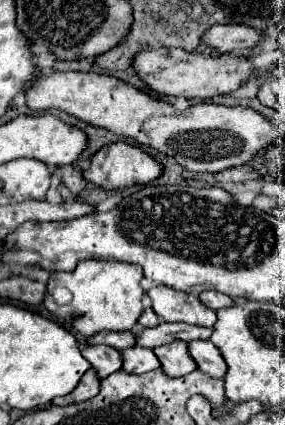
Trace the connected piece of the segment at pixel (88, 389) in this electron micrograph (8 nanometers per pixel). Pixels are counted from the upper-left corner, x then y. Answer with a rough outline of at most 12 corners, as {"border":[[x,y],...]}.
{"border":[[89,370],[71,394],[53,400],[69,406],[91,400],[99,394],[99,378]]}

